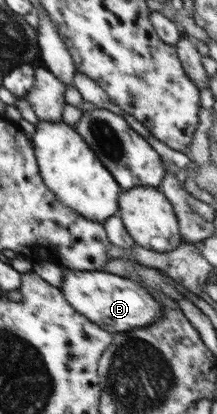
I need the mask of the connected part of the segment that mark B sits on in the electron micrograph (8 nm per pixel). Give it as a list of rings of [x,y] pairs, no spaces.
[[[68,270],[63,274],[62,285],[59,288],[68,304],[77,313],[113,335],[146,327],[162,317],[162,306],[156,302],[154,295],[148,295],[146,289],[142,289],[131,279],[128,281],[128,277],[104,270],[92,272]]]

